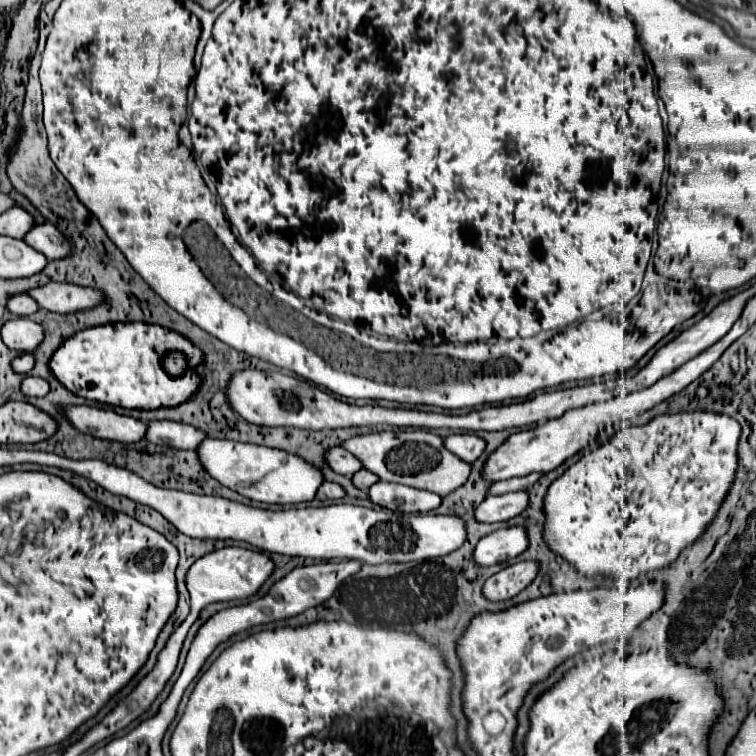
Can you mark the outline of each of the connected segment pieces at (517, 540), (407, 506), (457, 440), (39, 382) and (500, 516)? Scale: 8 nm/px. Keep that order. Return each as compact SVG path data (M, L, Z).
M505 527L485 535L475 547L475 563L487 567L519 557L529 545L525 527Z
M379 481L369 489L369 497L375 505L403 511L403 513L427 513L441 505L441 497L431 491Z
M471 433L449 435L449 437L445 437L445 445L451 453L459 455L459 459L465 459L467 463L477 461L487 447L487 443L479 435L471 435Z
M29 375L29 377L25 377L25 379L23 379L21 389L23 389L23 393L25 393L25 395L45 397L45 395L49 393L49 383L47 383L45 379L41 379L41 377L33 377L33 375Z
M515 491L505 495L487 495L487 499L477 507L475 517L483 523L495 523L495 521L509 521L525 511L529 505L529 493L527 491Z

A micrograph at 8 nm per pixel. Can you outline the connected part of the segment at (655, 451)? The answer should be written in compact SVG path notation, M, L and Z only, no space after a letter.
M703 411L659 415L643 427L623 429L617 441L613 437L609 445L583 455L551 483L543 506L547 515L545 539L549 547L573 563L583 575L605 573L633 579L671 563L683 547L691 545L691 541L703 533L711 517L715 517L735 475L739 435L741 427L735 419Z

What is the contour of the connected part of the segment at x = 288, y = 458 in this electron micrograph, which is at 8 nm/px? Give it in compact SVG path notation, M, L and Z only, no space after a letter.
M209 439L199 445L197 453L205 471L211 473L211 477L215 477L221 485L261 503L307 503L317 495L317 489L325 481L321 469L317 469L303 457L281 449L225 439Z

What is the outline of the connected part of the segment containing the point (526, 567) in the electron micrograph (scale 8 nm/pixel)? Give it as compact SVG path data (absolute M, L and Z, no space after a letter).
M519 561L513 563L505 569L501 569L499 573L495 573L493 577L489 577L489 581L483 587L483 593L489 599L511 599L515 597L519 591L523 591L539 573L539 563L537 561Z

